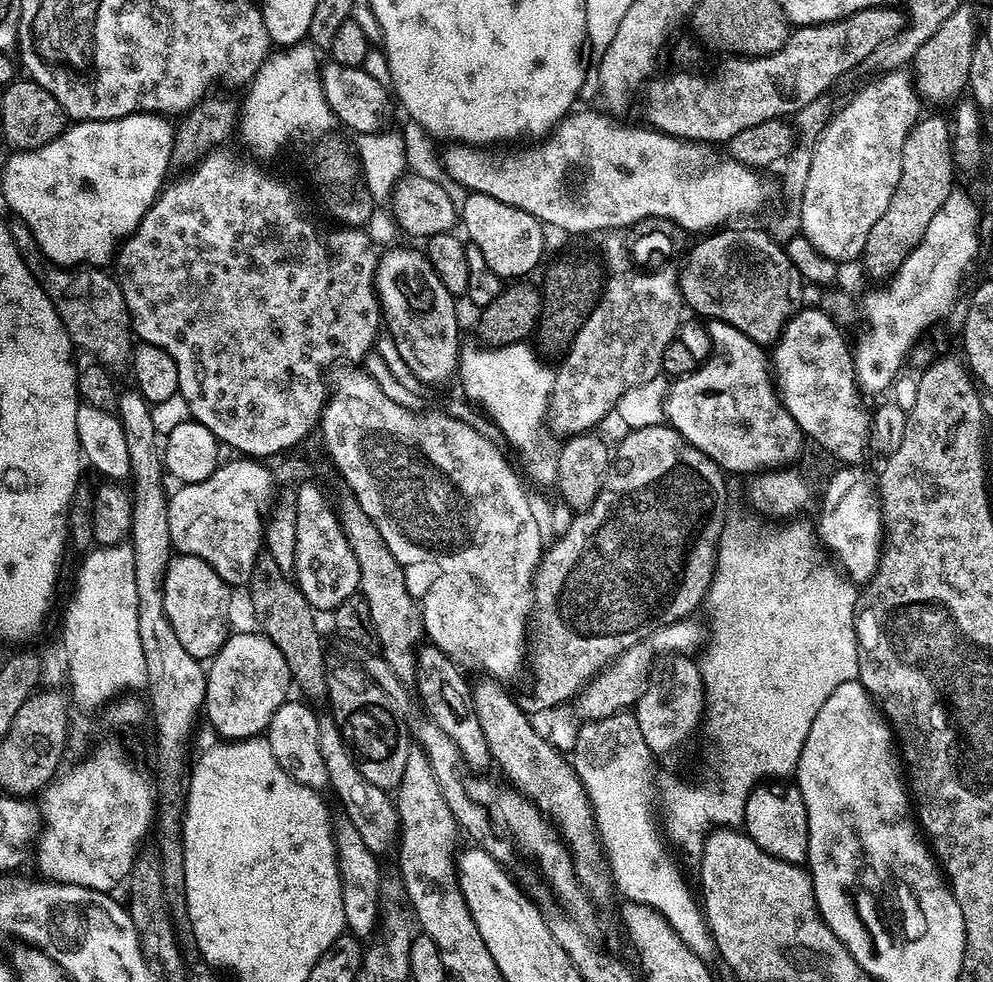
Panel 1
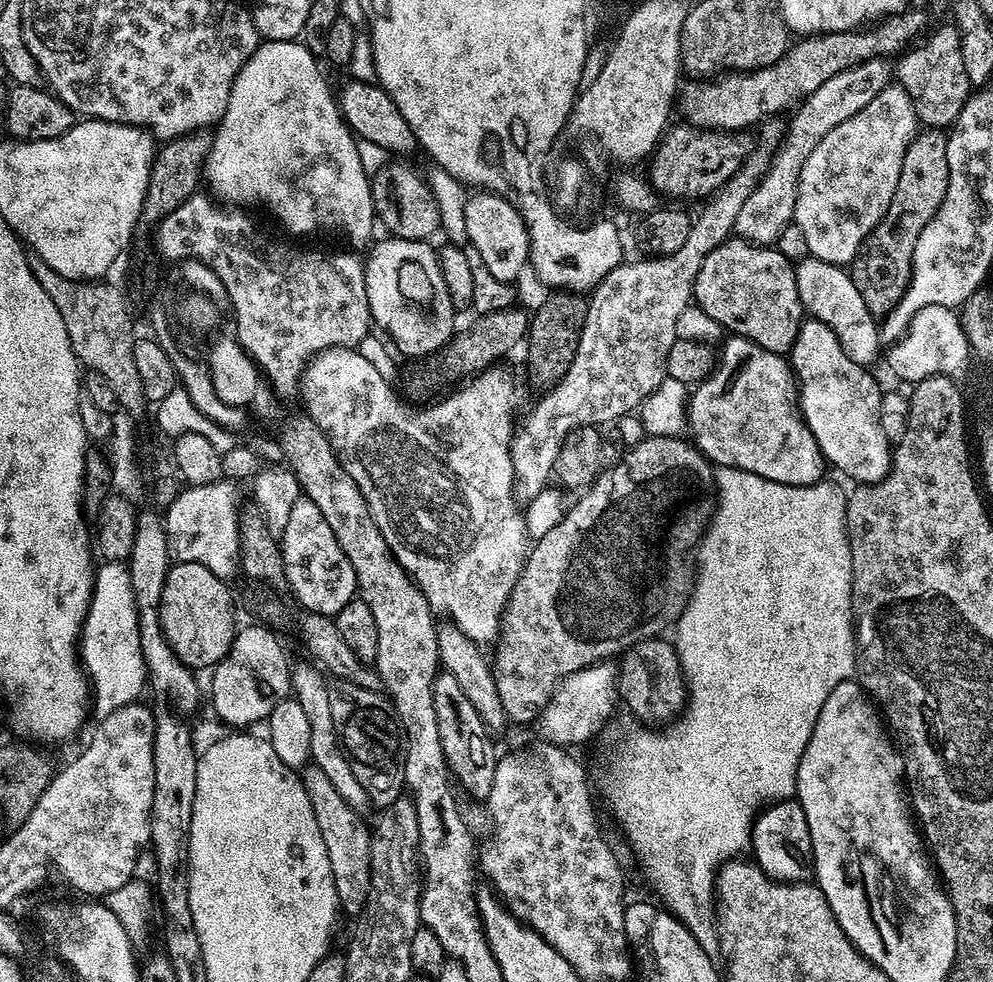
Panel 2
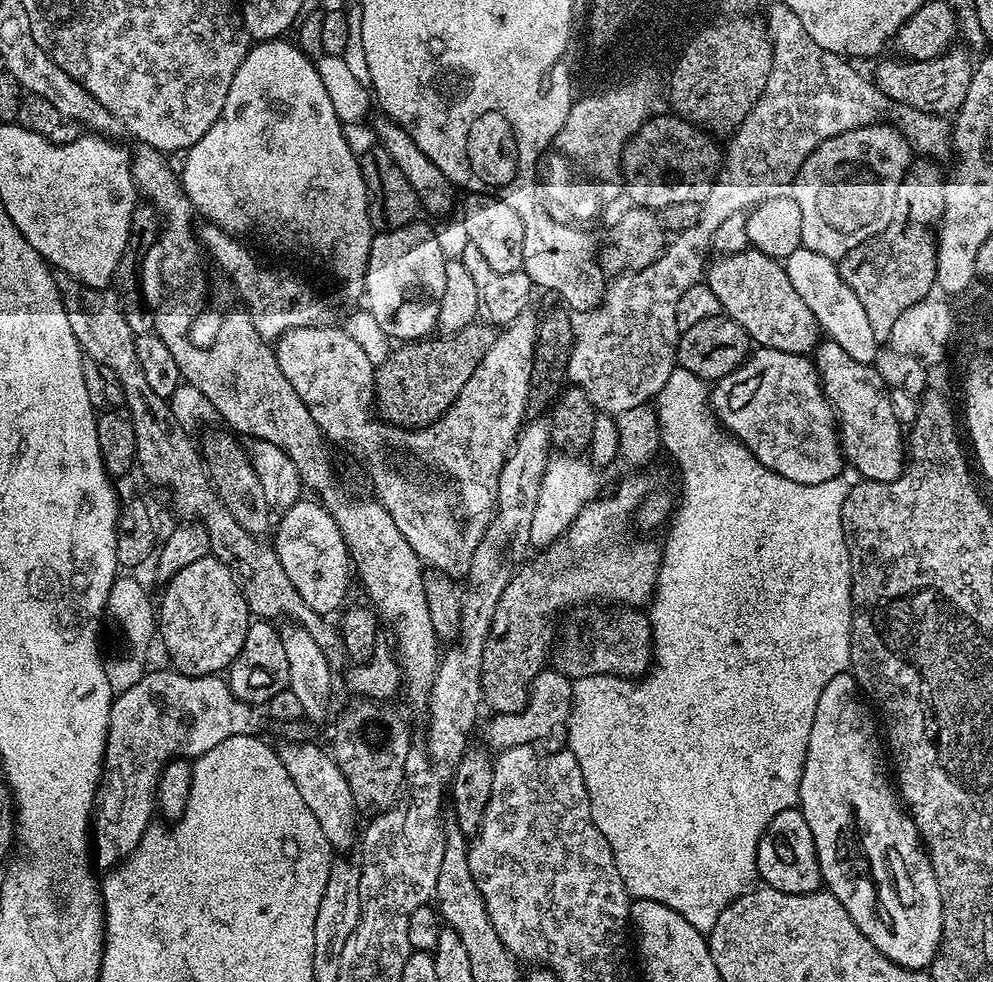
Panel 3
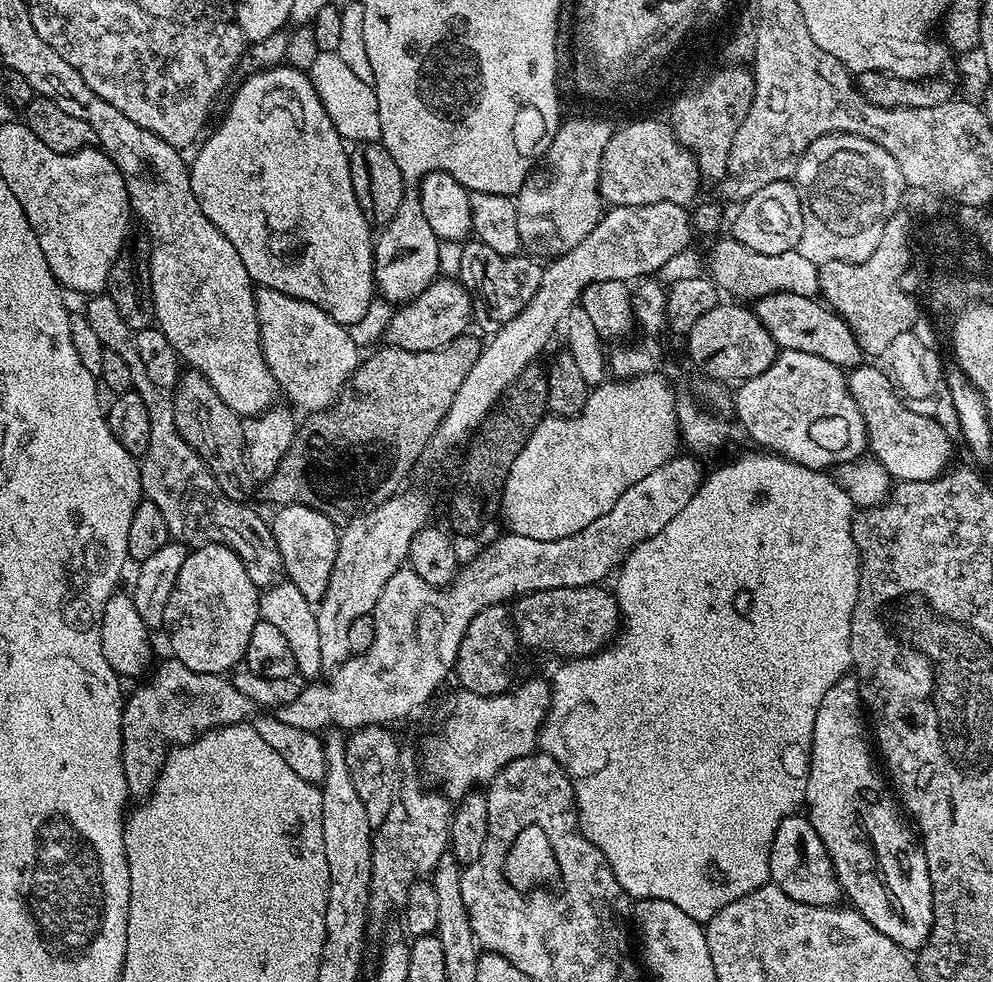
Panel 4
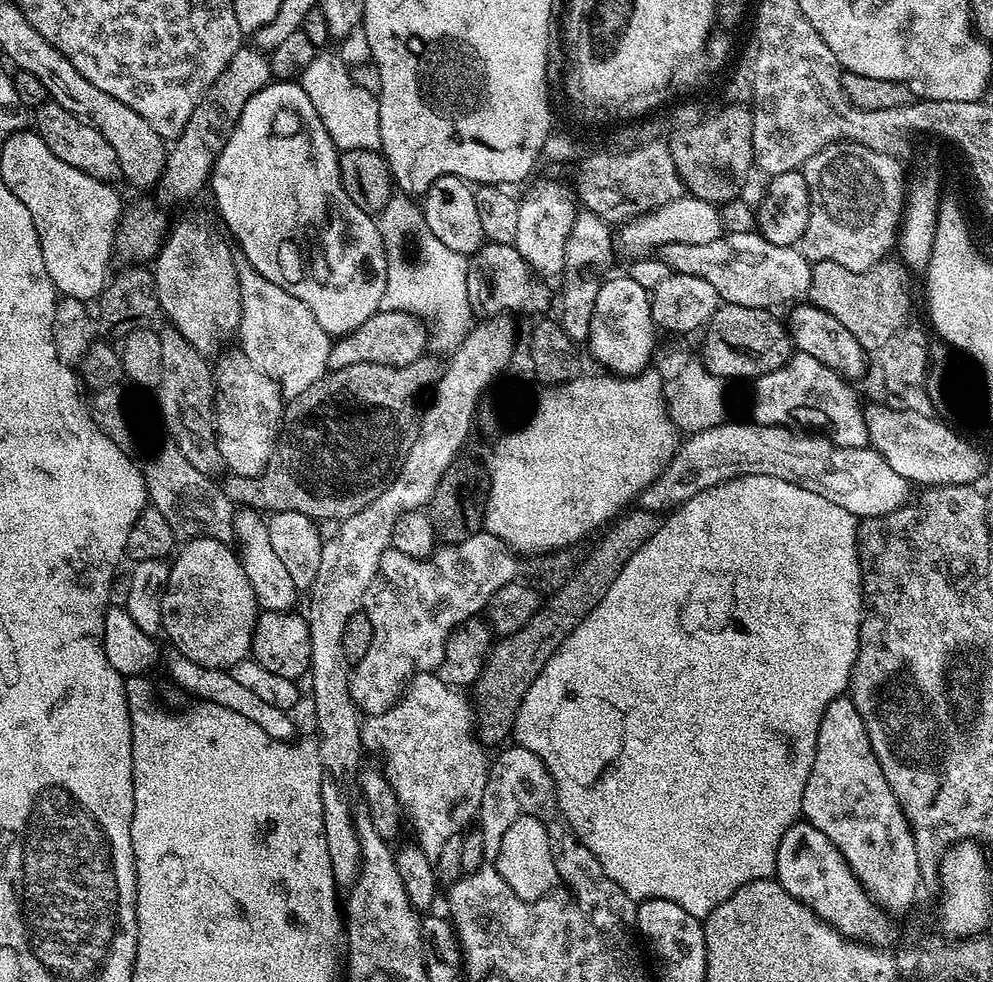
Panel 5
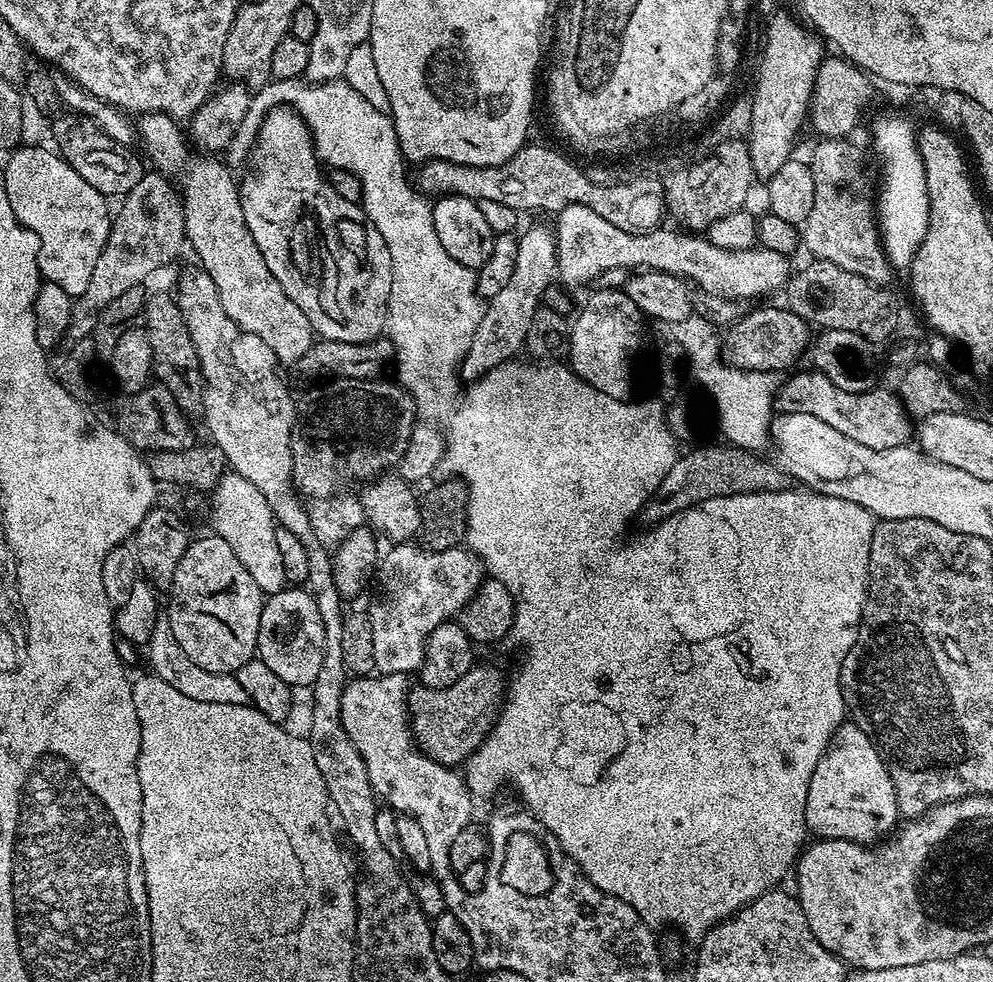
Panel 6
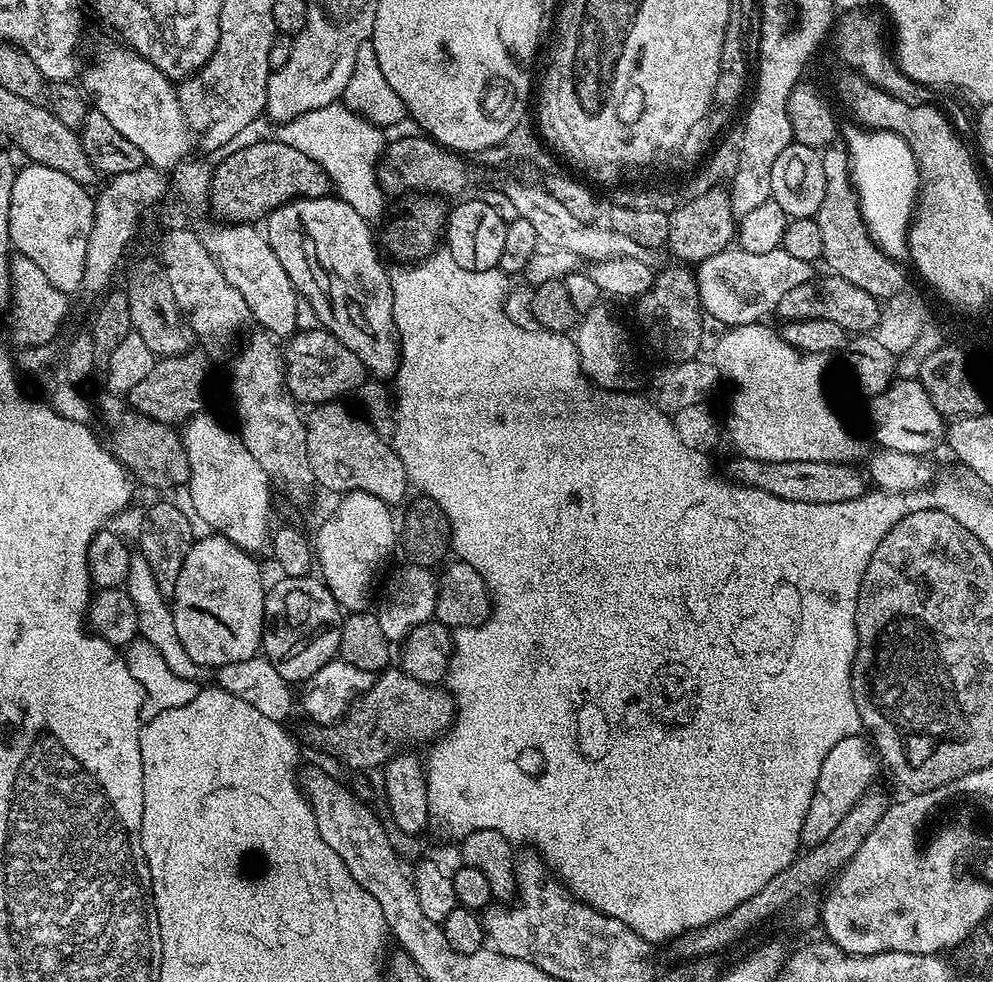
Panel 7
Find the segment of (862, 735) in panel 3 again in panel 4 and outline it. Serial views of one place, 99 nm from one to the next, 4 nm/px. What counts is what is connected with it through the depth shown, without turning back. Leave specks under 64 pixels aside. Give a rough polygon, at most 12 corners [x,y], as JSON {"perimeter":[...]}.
{"perimeter":[[855,675],[814,718],[806,815],[841,893],[918,950],[930,874]]}

